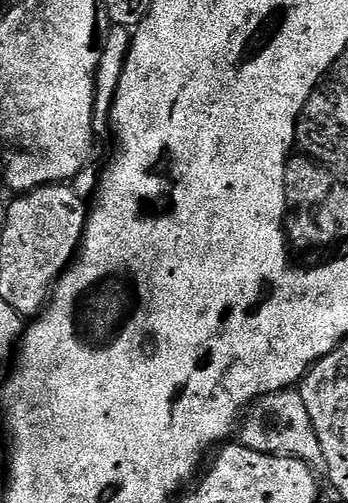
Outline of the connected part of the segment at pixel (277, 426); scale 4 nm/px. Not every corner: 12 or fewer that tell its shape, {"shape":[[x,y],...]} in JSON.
{"shape":[[296,389],[247,408],[238,439],[258,453],[324,462]]}

